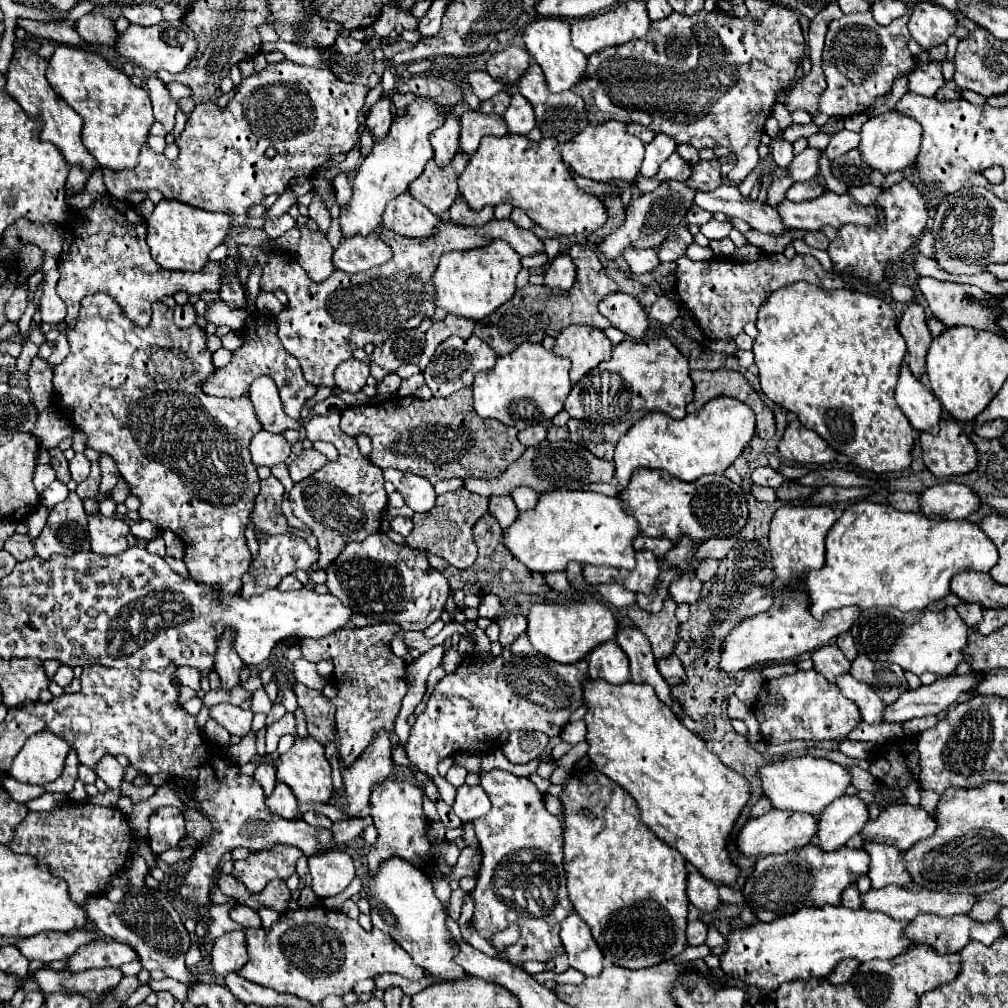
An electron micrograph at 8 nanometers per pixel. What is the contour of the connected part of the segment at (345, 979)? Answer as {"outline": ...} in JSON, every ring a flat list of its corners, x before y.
{"outline":[[310,907,310,909,296,909,286,911,280,915,280,919,270,927,270,931,258,933,258,929,246,929,248,939,248,957,250,961,240,967,236,973,244,977,250,983,276,989,278,993,290,993,296,995,312,1005,318,1005,328,995,344,995,350,993,354,983,358,979,374,979,382,973,398,973,406,979,422,979,424,969,412,961,412,957,386,933,372,927,372,931,364,931,356,919,350,919,348,915,340,911,332,911,326,907]]}

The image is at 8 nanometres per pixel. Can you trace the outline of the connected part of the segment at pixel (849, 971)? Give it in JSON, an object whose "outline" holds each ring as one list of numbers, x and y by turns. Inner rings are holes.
{"outline":[[846,959,846,961,840,961,840,965,836,965,836,969,826,977,828,981,832,981,832,985,842,985,844,981,848,981,856,969,858,969,858,961,852,961,852,959]]}

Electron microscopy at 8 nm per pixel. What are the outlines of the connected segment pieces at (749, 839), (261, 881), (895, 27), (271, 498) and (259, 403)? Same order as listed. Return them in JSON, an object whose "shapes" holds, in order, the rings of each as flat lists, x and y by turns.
{"shapes":[[[770,811,758,819,746,821,736,837,736,849,744,857,754,855,774,855,774,853,788,853,792,849,800,849,812,843,814,833,818,829,818,819,808,813,790,813,790,811]],[[274,845,270,849,252,851,248,859,234,861,232,875,242,881,252,893,260,893,272,879,288,879,296,871,296,861,302,857,300,849,288,845]],[[906,3,908,13,900,17,900,21,892,21,892,25,882,27,874,21,872,13,854,13,842,15,832,21,826,33,824,47,824,75,828,81,826,91,820,97,820,111,828,117,848,117,854,113,868,111,876,97,890,93,894,81,902,75,910,75,914,71,914,55,908,49,910,31,906,27,908,17,914,11,914,3]],[[268,477,260,485,260,493,256,497,256,505,252,511,252,523,256,535,288,535,290,525,280,509,284,499,284,487,276,477]],[[258,377,250,387,250,401,254,405,256,417,264,431,284,433,286,429,298,429,298,421,292,421,282,411,282,401,272,379]]]}

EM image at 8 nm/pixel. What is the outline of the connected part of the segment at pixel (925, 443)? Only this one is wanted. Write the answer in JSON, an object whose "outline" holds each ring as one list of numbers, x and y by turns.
{"outline":[[942,419,940,433,938,435,922,433,920,445,924,465,934,477,942,479,952,475,964,475,976,467,978,461,976,445,968,439,968,435,964,435,956,421]]}

